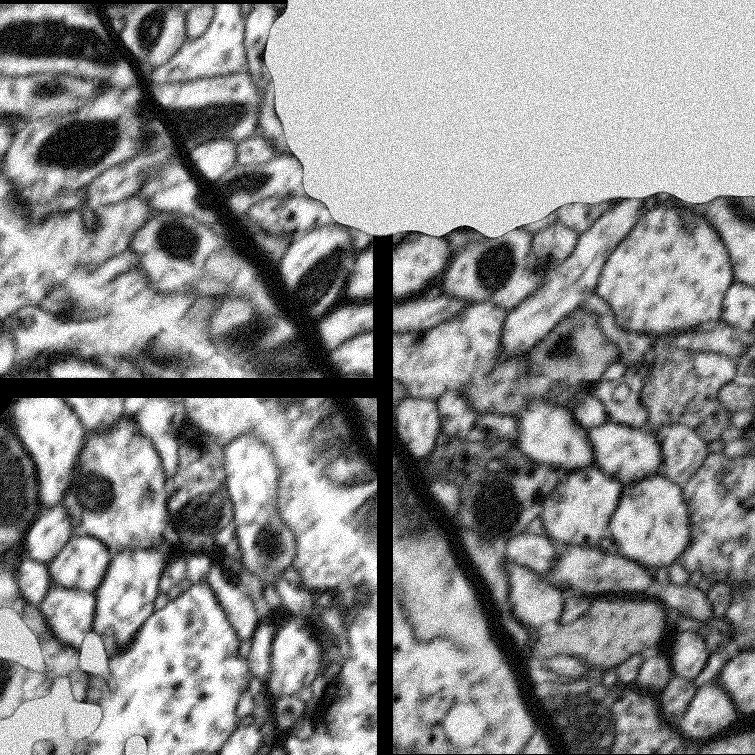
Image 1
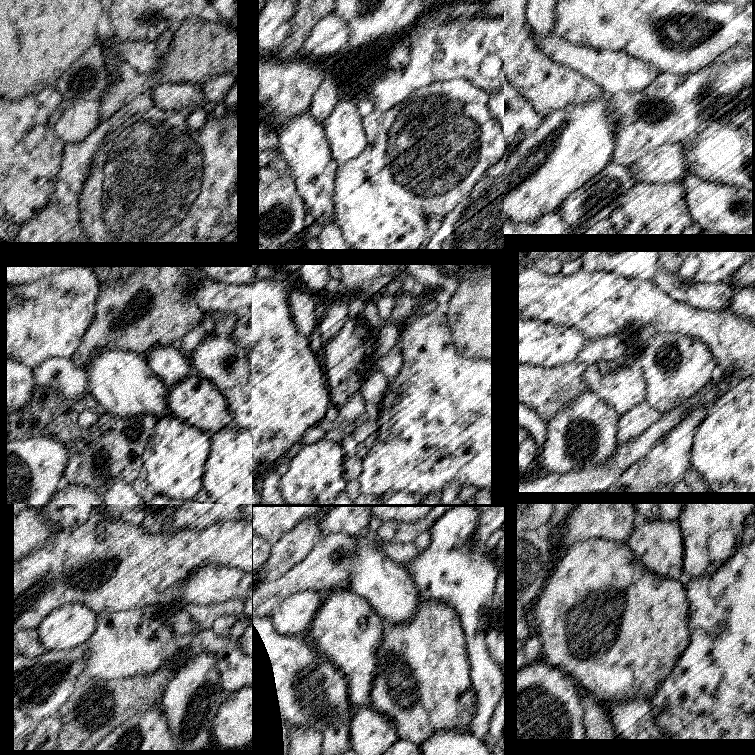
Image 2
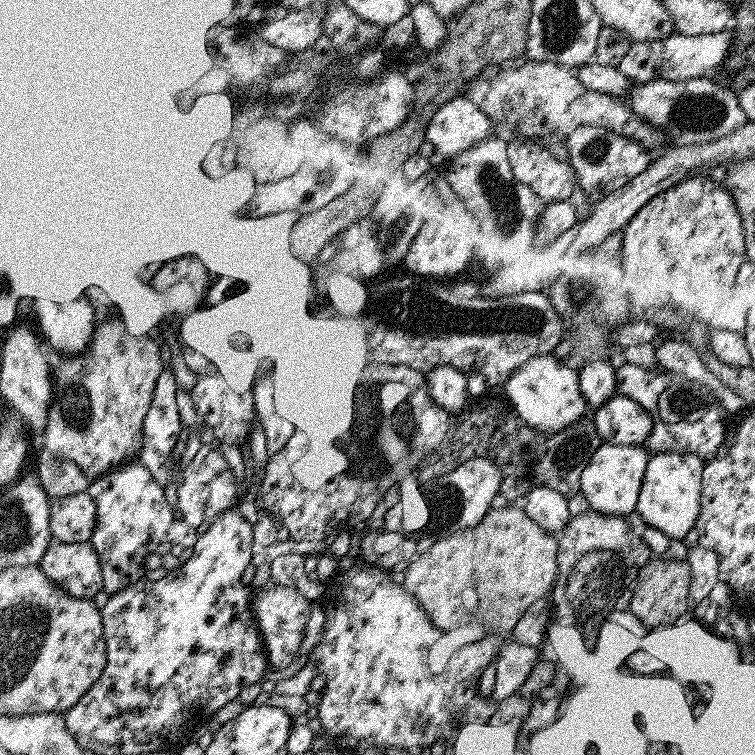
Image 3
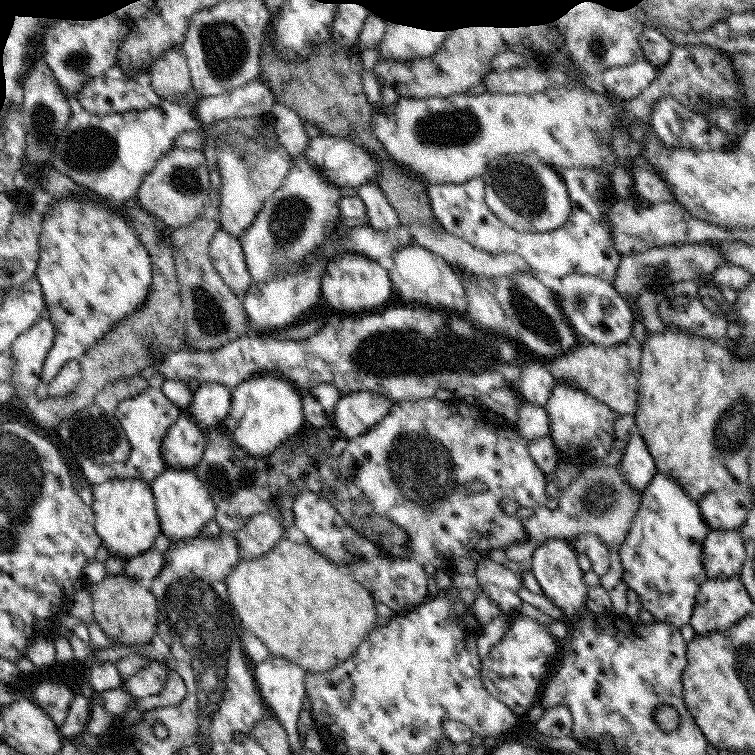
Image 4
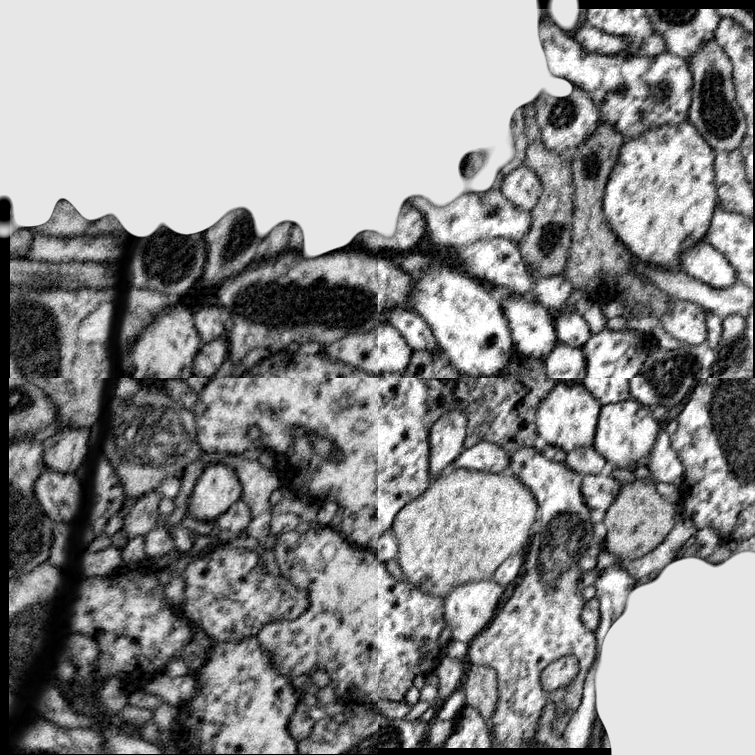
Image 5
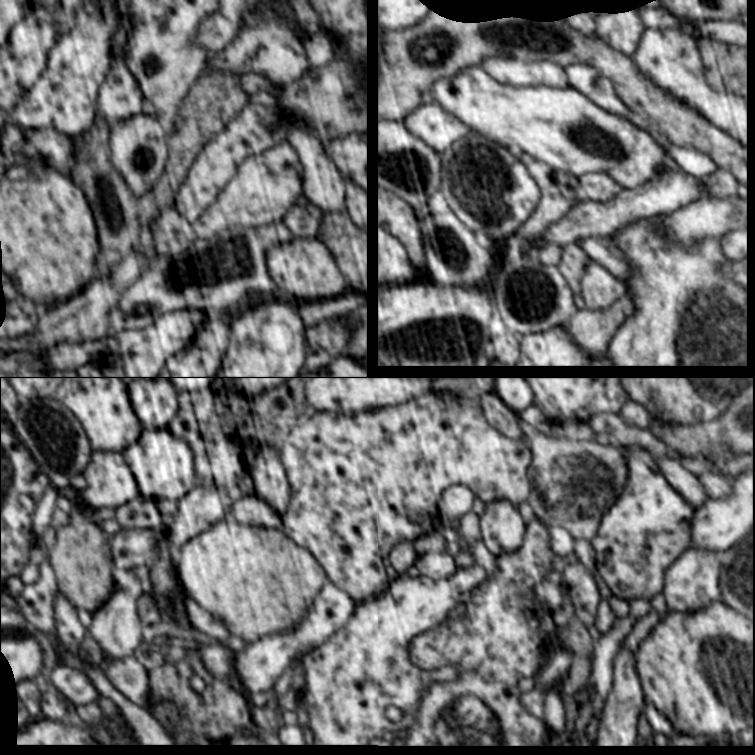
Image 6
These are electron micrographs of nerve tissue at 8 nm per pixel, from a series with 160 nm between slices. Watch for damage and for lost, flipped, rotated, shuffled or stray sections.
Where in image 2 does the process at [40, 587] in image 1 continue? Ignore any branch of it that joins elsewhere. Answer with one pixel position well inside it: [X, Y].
[609, 514]

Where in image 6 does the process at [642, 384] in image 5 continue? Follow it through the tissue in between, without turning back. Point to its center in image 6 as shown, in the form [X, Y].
[56, 440]

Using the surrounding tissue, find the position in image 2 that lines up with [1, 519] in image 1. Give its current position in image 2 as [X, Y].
[326, 739]

